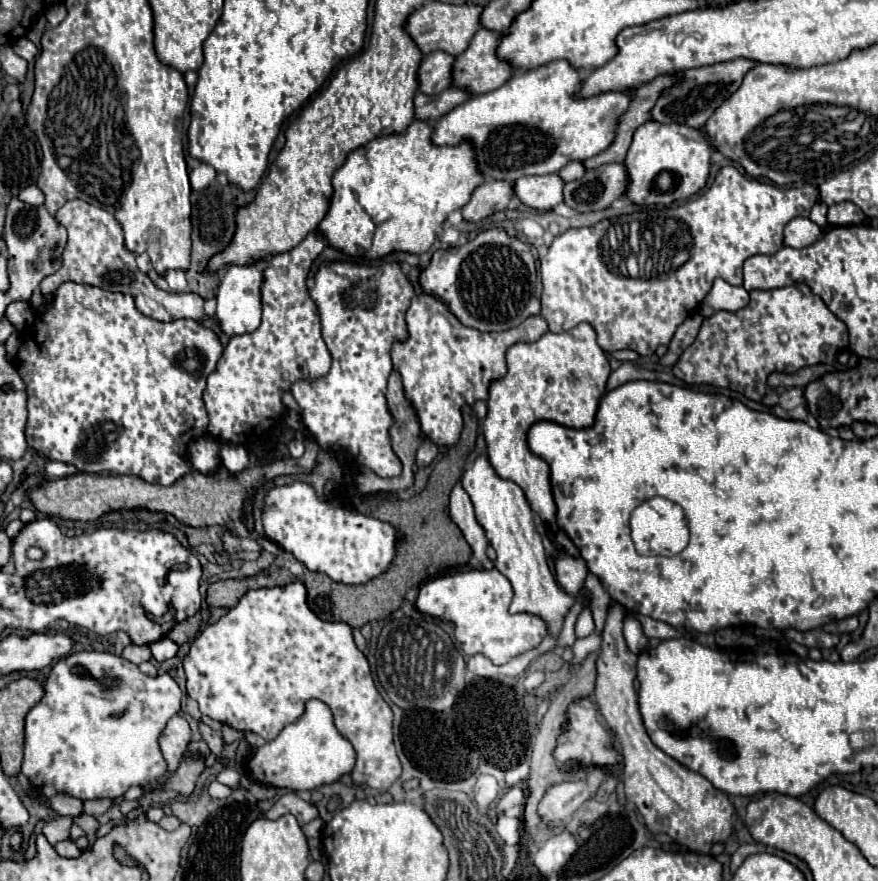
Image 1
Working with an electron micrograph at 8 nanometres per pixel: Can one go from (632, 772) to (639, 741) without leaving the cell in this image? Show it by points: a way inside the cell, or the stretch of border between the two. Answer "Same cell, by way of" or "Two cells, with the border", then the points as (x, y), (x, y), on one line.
Same cell, by way of (635, 757)

